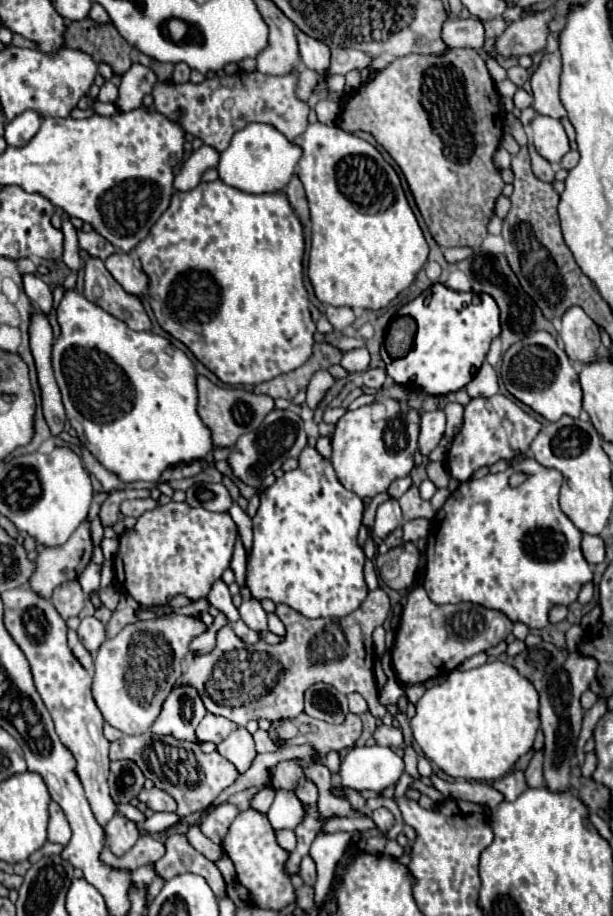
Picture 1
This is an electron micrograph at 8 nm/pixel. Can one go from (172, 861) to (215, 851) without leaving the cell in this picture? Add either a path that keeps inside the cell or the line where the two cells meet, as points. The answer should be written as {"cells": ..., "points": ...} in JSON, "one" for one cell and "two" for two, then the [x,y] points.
{"cells":"two","points":[[182,831],[188,843],[196,851],[199,851],[204,857],[214,862]]}

